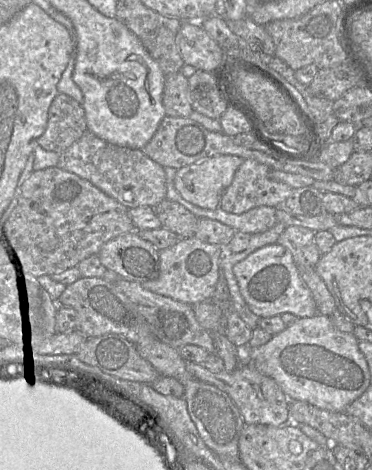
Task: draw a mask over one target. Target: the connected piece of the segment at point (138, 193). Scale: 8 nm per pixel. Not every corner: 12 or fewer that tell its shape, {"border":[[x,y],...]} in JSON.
{"border":[[86,130],[57,166],[128,209],[166,199],[165,169]]}

